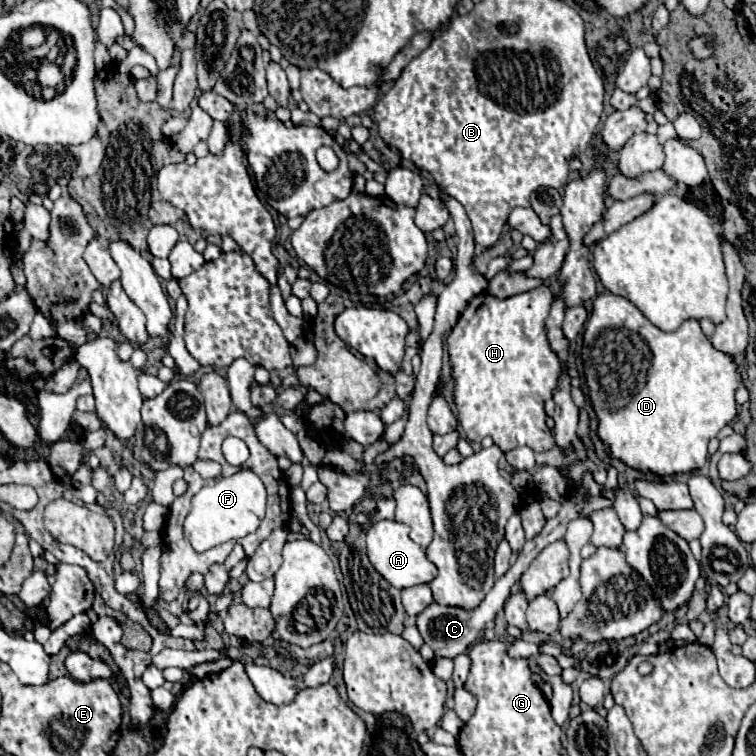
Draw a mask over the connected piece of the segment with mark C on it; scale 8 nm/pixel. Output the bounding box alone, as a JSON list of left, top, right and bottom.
[418,495,612,659]

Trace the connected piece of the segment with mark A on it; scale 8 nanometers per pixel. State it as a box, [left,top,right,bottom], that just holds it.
[366,521,438,589]

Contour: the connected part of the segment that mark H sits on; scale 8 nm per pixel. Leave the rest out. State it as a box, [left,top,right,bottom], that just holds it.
[448,285,560,451]

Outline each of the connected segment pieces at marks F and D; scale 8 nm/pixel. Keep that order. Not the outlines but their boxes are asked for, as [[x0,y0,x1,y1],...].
[[184,469,266,553],[582,293,740,477]]

